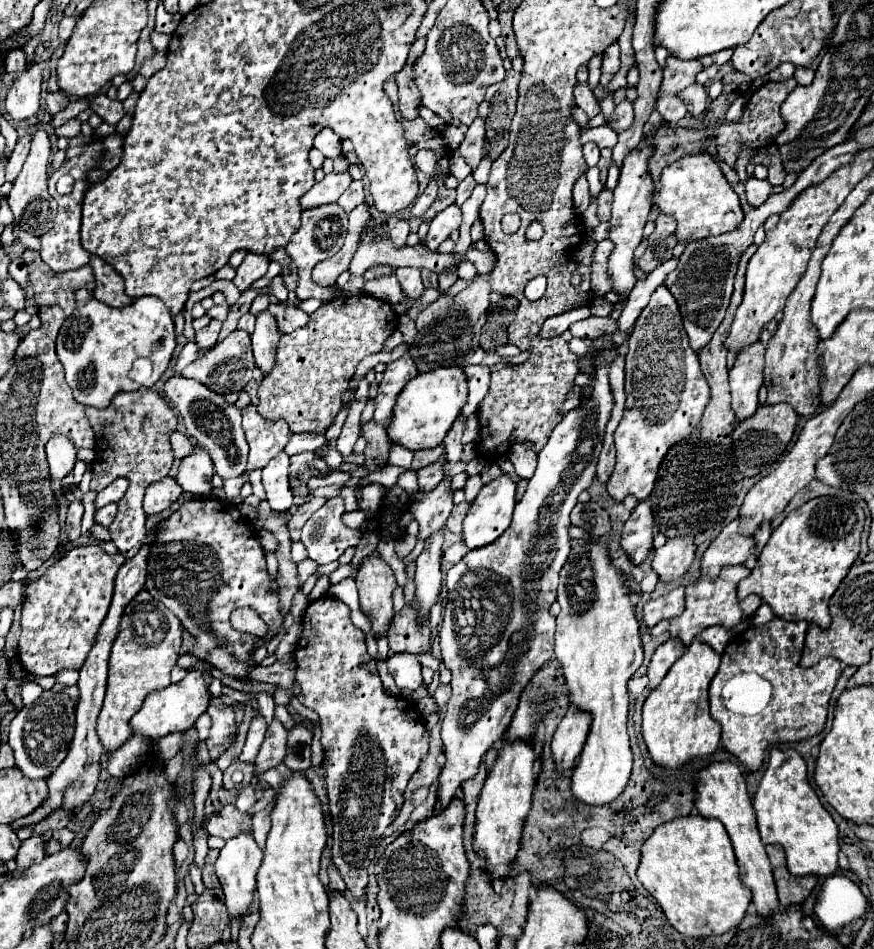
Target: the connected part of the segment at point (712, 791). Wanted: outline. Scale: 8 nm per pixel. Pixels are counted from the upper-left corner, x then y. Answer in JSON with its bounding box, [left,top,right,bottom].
[695,761,779,917]

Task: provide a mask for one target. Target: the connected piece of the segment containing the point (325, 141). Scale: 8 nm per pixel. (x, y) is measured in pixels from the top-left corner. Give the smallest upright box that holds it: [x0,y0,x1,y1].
[313,127,341,159]

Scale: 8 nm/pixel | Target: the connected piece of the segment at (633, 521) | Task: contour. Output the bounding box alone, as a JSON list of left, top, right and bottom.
[621,501,653,563]

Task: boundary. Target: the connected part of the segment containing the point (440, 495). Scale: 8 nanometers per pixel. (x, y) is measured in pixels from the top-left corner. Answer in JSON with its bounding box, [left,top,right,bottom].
[409,475,453,539]

